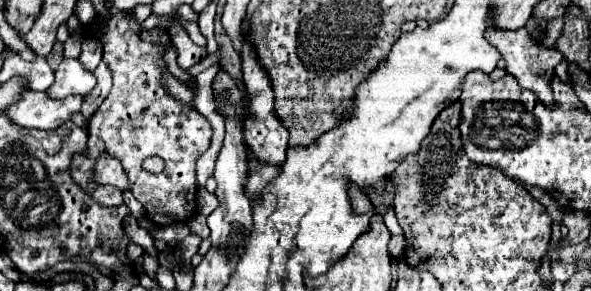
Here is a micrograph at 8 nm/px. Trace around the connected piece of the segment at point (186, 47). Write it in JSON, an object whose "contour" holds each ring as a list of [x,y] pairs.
{"contour":[[[172,20],[168,22],[168,34],[172,38],[172,44],[176,46],[178,50],[178,66],[182,70],[188,70],[190,66],[194,66],[196,62],[200,62],[208,52],[206,48],[194,44],[188,36],[188,32],[184,30],[184,26],[178,22],[178,20]]]}

